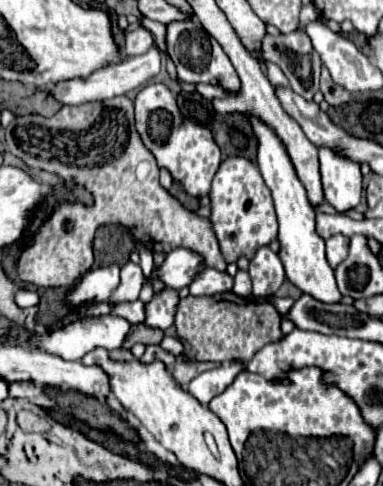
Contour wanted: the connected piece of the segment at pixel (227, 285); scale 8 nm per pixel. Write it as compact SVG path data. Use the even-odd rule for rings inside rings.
M205 268L205 272L201 272L201 276L193 280L193 284L189 284L189 292L193 296L203 296L203 294L211 296L217 292L229 292L231 288L233 288L233 278L213 268Z

